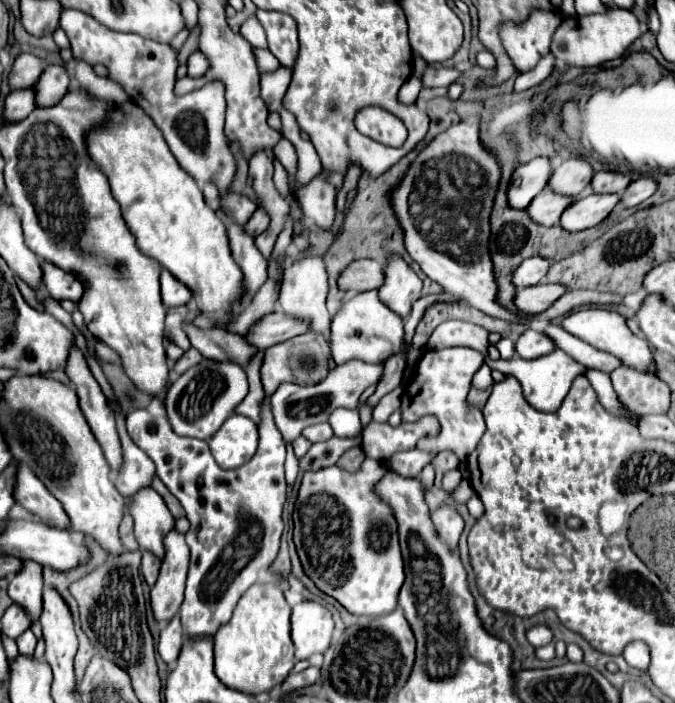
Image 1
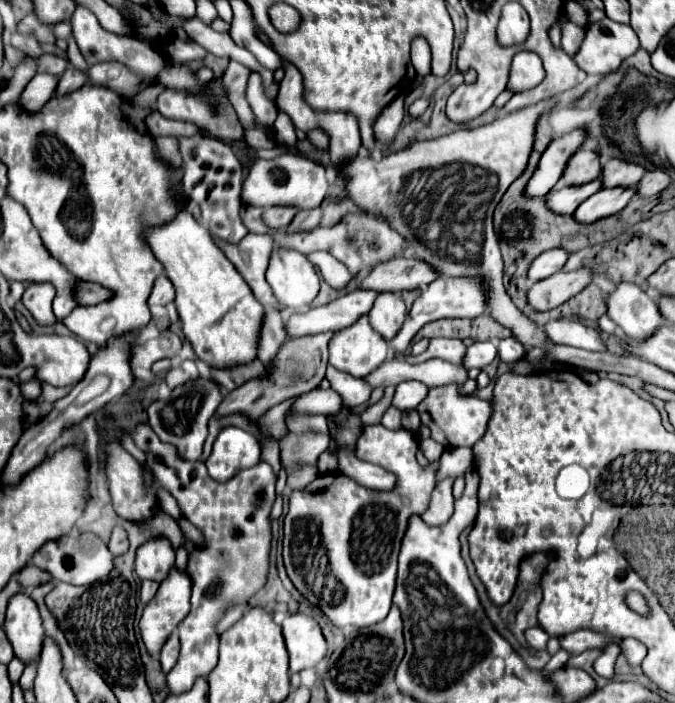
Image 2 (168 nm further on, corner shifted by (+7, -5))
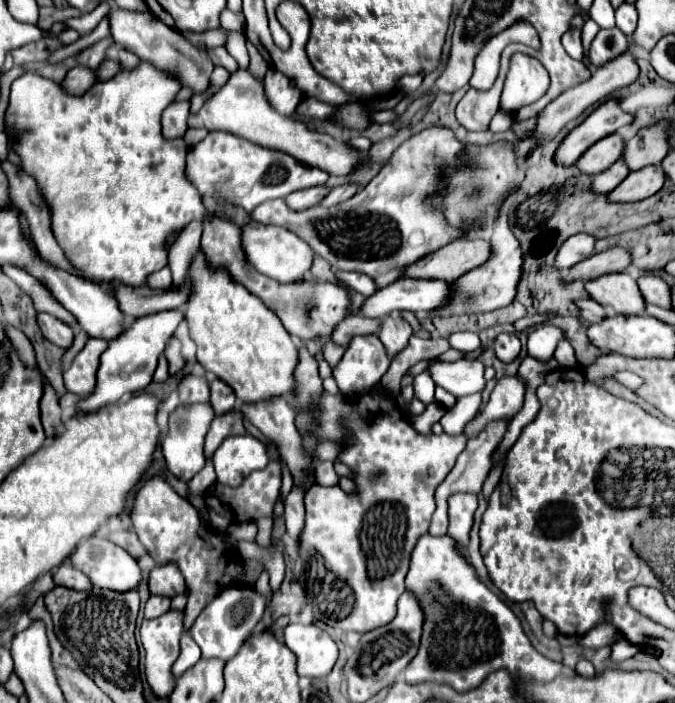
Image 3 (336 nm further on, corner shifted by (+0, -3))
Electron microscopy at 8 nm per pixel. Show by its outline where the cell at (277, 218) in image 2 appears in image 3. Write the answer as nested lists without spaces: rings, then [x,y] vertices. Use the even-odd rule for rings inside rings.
[[[310,187],[304,191],[296,191],[286,197],[286,205],[292,211],[304,211],[318,205],[326,197],[326,193],[328,193],[328,187]]]

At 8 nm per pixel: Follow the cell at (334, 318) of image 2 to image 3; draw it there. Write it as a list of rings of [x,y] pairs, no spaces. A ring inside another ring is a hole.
[[[398,279],[392,285],[378,289],[370,295],[360,313],[364,317],[382,319],[394,311],[414,311],[414,313],[430,313],[444,305],[450,295],[450,283],[446,281],[426,281],[426,279]]]

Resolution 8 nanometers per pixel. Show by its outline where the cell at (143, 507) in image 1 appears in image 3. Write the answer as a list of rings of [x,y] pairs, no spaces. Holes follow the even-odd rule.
[[[170,561],[170,563],[164,563],[164,565],[152,567],[148,587],[150,587],[150,593],[174,597],[174,595],[178,595],[186,589],[186,583],[184,583],[184,577],[182,577],[178,565]]]

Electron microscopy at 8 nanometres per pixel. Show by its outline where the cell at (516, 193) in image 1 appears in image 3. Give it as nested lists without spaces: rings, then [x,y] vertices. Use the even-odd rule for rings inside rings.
[[[616,101],[602,103],[596,111],[592,111],[578,127],[574,127],[560,143],[560,147],[554,153],[556,165],[574,165],[578,157],[596,141],[600,141],[606,135],[616,133],[620,127],[630,125],[632,115],[622,113]]]

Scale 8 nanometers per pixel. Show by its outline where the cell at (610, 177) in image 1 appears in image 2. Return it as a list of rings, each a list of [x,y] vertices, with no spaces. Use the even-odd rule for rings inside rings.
[[[609,159],[603,167],[603,185],[605,187],[635,187],[641,177],[643,177],[645,169],[637,163],[625,161],[625,159]]]

